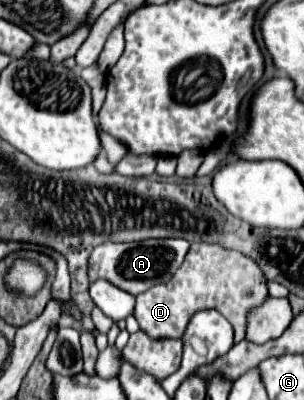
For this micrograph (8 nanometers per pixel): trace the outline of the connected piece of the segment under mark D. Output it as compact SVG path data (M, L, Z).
M192 244L170 282L150 288L146 294L136 298L134 316L150 338L180 338L194 312L202 308L216 308L232 324L234 340L240 342L246 334L248 310L260 306L266 298L266 278L252 258L238 254L236 250L226 250L218 244Z

